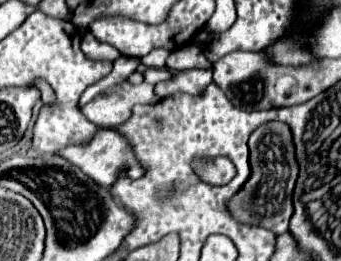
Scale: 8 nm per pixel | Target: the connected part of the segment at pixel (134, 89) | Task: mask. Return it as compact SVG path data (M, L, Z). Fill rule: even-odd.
M127 81L107 89L105 93L97 95L91 103L87 103L81 111L89 121L101 127L115 127L117 121L125 121L131 115L131 107L135 103L155 105L159 97L151 89L149 83L131 85Z

